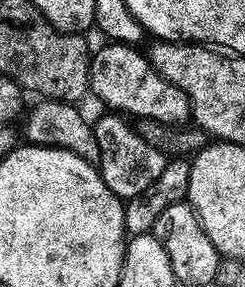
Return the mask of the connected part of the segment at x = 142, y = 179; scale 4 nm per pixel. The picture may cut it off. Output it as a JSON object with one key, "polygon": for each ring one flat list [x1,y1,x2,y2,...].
{"polygon":[[107,114,98,121,94,121,95,137,99,147,98,170,103,175,105,186,113,190,113,194,122,198,124,201,141,194,141,190,149,190,153,182,165,170,168,157,164,156,161,150,149,146,145,138,141,138,134,127,126,124,128,121,119,114]]}

